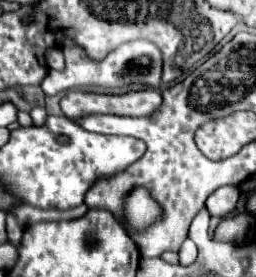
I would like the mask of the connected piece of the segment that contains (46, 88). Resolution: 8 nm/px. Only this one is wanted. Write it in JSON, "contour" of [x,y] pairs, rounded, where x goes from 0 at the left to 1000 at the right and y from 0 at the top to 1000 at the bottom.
{"contour":[[[590,144],[488,152],[488,159],[457,166],[449,181],[434,181],[402,217],[348,209],[324,173],[293,166],[293,152],[254,152],[238,166],[238,181],[254,202],[254,245],[238,260],[230,253],[184,260],[184,274],[160,296],[176,347],[215,347],[215,339],[277,325],[293,310],[410,310],[410,318],[465,318],[465,325],[504,325],[527,310],[621,318],[637,209],[629,209],[629,181]]]}

